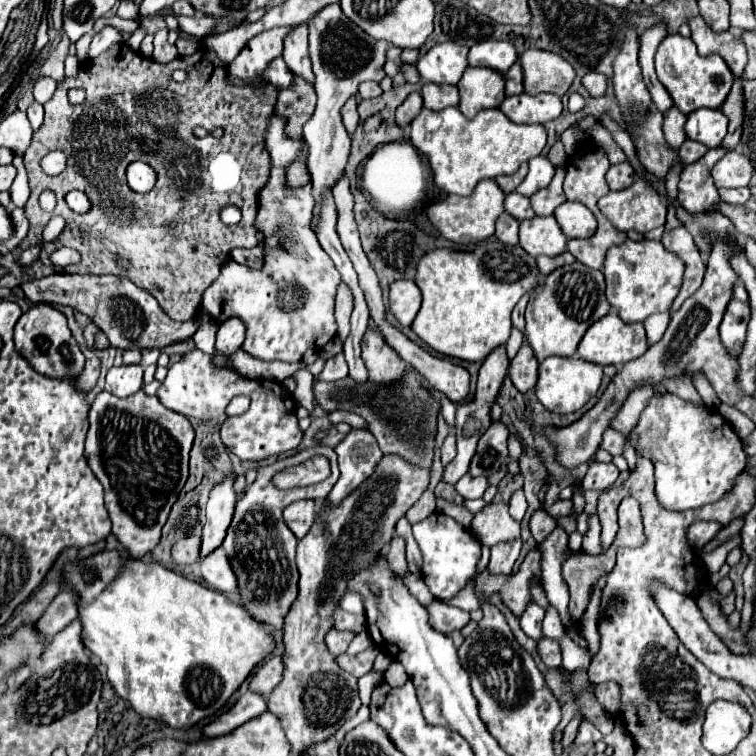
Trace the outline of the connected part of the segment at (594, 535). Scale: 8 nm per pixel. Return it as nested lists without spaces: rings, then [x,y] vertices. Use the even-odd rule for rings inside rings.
[[[589,514],[589,530],[583,534],[583,550],[587,550],[587,554],[599,554],[601,546],[599,546],[599,534],[601,534],[601,526],[599,526],[599,518],[595,514]]]

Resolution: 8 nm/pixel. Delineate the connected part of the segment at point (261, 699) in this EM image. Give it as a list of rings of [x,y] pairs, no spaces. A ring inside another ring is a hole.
[[[247,692],[237,700],[237,704],[231,710],[227,710],[215,722],[205,726],[203,734],[207,734],[209,738],[219,738],[219,736],[231,734],[235,728],[243,726],[251,718],[257,718],[265,710],[267,710],[267,698],[261,694],[255,694],[255,692]]]

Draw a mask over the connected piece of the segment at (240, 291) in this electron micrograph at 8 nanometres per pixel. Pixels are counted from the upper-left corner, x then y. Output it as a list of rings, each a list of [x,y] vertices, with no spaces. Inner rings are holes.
[[[271,114],[267,130],[265,130],[265,148],[271,158],[271,176],[267,184],[259,192],[259,210],[255,218],[255,228],[263,234],[263,268],[251,270],[243,264],[231,262],[223,266],[219,277],[207,288],[203,294],[201,305],[215,320],[237,316],[247,326],[247,338],[243,348],[261,360],[281,360],[281,362],[299,362],[307,350],[319,350],[337,334],[337,322],[333,316],[333,302],[335,302],[335,288],[341,280],[337,274],[331,258],[321,250],[317,236],[311,228],[315,198],[313,198],[313,184],[303,184],[291,188],[287,184],[287,168],[309,156],[309,146],[305,138],[289,138],[285,134],[287,120],[279,114]]]

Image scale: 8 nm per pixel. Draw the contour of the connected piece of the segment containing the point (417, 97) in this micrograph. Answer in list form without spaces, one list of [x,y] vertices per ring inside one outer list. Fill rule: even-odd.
[[[411,92],[411,94],[405,98],[405,102],[397,108],[397,124],[399,124],[401,128],[407,128],[409,122],[421,112],[421,108],[423,108],[423,98],[421,98],[421,94],[419,94],[419,92]]]

